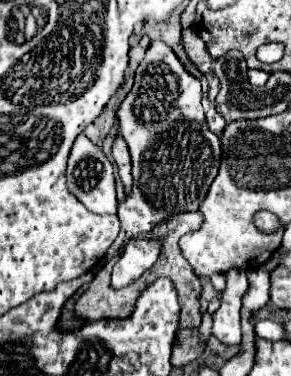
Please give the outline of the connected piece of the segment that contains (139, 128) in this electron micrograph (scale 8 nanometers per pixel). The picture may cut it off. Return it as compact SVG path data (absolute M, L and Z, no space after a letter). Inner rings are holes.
M160 40L152 42L150 48L146 50L142 64L136 70L136 82L118 110L120 134L126 140L130 156L132 156L134 186L132 186L130 196L126 196L126 200L118 206L118 218L122 224L120 238L116 238L116 242L106 252L106 256L104 256L106 260L110 260L128 240L136 238L140 234L138 230L150 232L154 226L162 224L164 220L172 218L174 214L194 212L202 204L202 200L218 172L220 140L216 134L212 134L208 130L200 100L202 100L200 80L184 68L184 64L180 62L180 58L174 54L174 50L170 46L166 46Z

